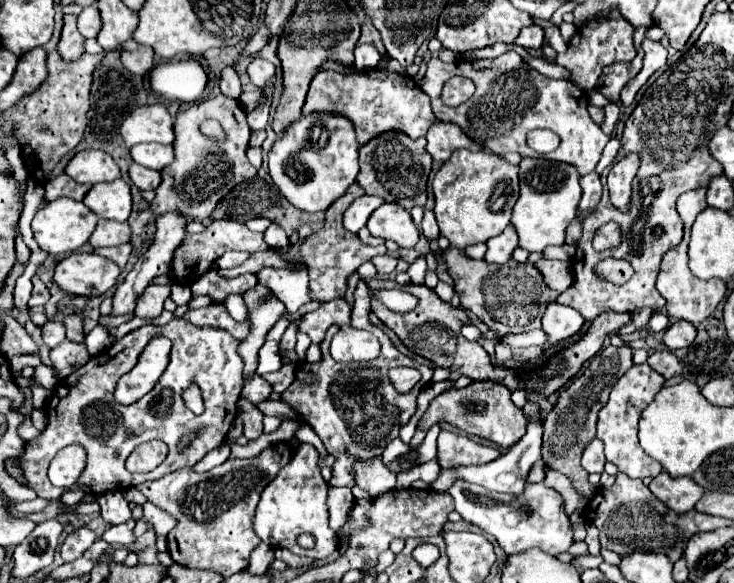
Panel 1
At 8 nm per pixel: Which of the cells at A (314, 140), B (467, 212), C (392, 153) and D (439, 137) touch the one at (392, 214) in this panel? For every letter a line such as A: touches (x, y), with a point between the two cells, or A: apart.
A: apart
B: apart
C: touches (397, 205)
D: apart

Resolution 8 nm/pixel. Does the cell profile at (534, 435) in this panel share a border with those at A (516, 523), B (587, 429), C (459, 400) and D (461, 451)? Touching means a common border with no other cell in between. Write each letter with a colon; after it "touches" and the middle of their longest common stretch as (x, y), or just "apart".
A: touches (487, 488)
B: touches (542, 440)
C: touches (522, 437)
D: touches (471, 465)

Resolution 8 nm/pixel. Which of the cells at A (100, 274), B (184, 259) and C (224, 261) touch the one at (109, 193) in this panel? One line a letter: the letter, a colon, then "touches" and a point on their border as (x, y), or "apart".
A: apart
B: apart
C: apart

